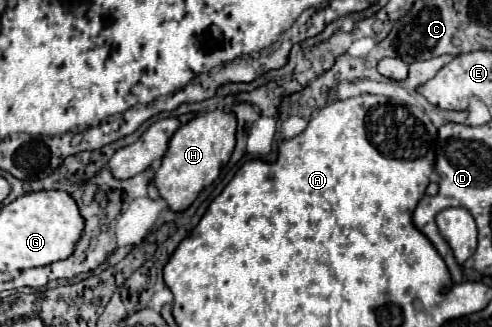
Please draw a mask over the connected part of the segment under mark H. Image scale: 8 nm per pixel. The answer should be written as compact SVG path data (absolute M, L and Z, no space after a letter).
M215 109L211 113L201 113L175 131L175 135L169 141L169 149L163 157L163 163L153 177L159 195L167 201L167 205L173 211L187 209L201 193L201 189L219 177L221 167L229 161L233 153L235 131L237 131L235 113L221 109Z

